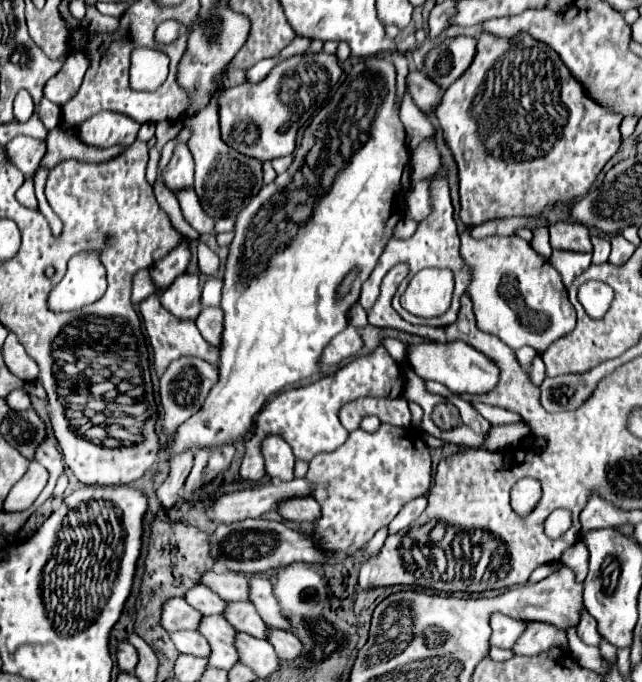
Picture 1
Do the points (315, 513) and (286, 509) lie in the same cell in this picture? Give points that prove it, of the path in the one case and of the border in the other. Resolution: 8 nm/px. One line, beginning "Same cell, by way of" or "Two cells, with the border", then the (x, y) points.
Same cell, by way of (301, 514)

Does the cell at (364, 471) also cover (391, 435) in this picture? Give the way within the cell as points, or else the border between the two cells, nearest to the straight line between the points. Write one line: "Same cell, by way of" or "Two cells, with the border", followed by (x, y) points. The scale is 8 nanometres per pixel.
Same cell, by way of (380, 453)

